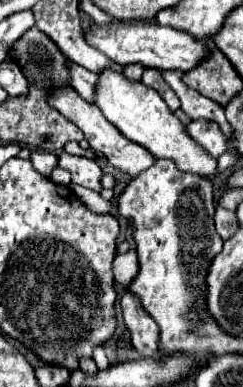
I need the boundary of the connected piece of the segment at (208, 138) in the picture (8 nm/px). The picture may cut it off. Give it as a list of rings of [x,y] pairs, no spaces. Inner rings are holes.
[[[193,120],[185,126],[187,134],[201,146],[207,150],[207,154],[211,158],[219,158],[225,150],[227,150],[227,144],[225,144],[225,138],[219,130],[219,126],[215,126],[213,122],[203,122],[203,120]]]

